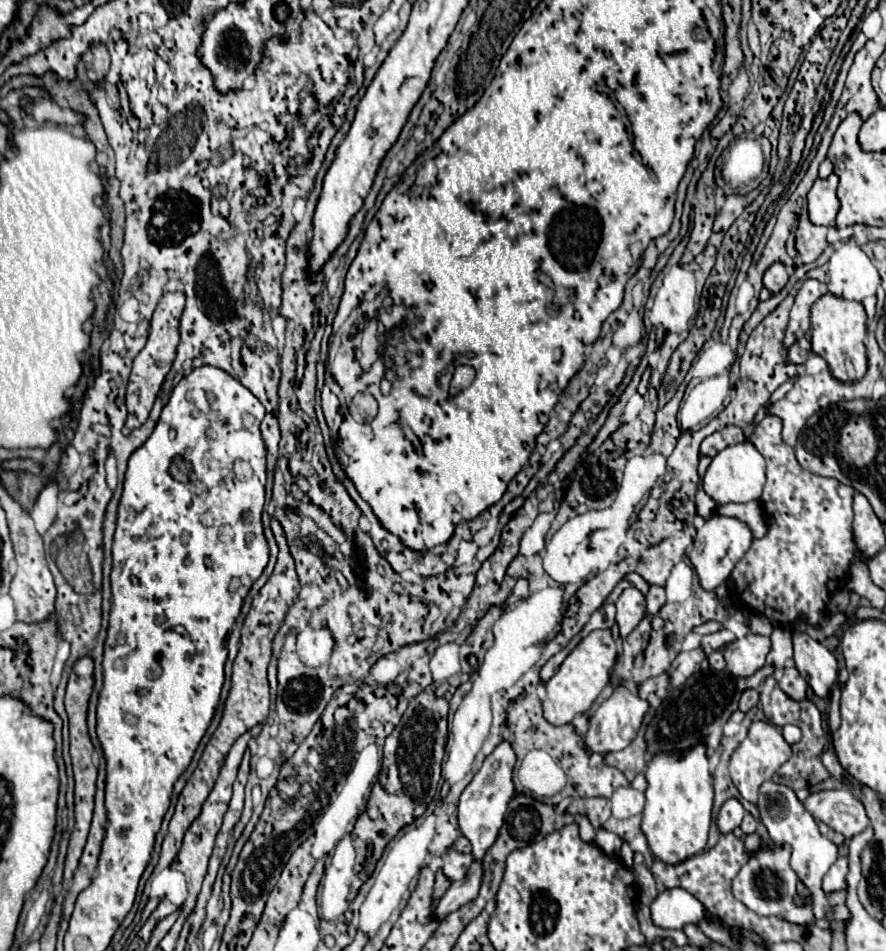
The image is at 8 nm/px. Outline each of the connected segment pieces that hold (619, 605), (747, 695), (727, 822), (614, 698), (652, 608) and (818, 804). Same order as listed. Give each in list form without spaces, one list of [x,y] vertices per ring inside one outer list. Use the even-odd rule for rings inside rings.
[[[628,587],[616,601],[616,623],[620,627],[620,635],[626,637],[634,631],[634,627],[646,615],[644,595],[636,587]]]
[[[748,689],[748,691],[744,691],[744,695],[740,697],[740,711],[742,711],[742,713],[750,711],[752,707],[758,705],[758,701],[760,701],[760,695],[758,695],[756,689]]]
[[[728,799],[728,803],[724,803],[724,807],[720,809],[720,815],[718,815],[720,833],[730,833],[734,827],[738,827],[742,823],[742,817],[744,817],[744,807],[740,805],[740,801]]]
[[[618,685],[614,693],[602,703],[598,711],[590,717],[590,729],[584,735],[586,747],[594,753],[610,753],[610,751],[622,751],[632,743],[632,739],[638,735],[638,729],[642,725],[642,719],[648,711],[648,703],[642,701],[638,695],[630,693],[624,685]]]
[[[650,585],[650,591],[646,593],[646,603],[648,603],[648,613],[656,613],[656,611],[660,611],[660,607],[666,603],[664,587]]]
[[[846,789],[810,793],[804,801],[804,807],[816,821],[826,823],[830,829],[842,833],[846,839],[852,839],[870,825],[862,803]]]

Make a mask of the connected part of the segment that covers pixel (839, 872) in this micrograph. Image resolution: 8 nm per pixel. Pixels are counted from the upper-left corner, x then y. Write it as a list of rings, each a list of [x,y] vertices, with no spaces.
[[[838,857],[838,861],[830,867],[824,875],[822,889],[824,891],[838,891],[846,887],[846,873],[848,873],[848,857]]]

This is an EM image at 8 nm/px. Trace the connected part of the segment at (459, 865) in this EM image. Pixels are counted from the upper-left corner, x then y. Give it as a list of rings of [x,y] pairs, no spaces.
[[[450,847],[446,853],[444,853],[444,873],[452,879],[452,881],[458,881],[466,875],[470,863],[472,863],[472,855],[466,855],[466,853],[460,853],[456,851],[454,847]]]

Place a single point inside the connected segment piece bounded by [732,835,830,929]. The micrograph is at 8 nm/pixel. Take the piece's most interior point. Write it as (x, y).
(766, 885)

